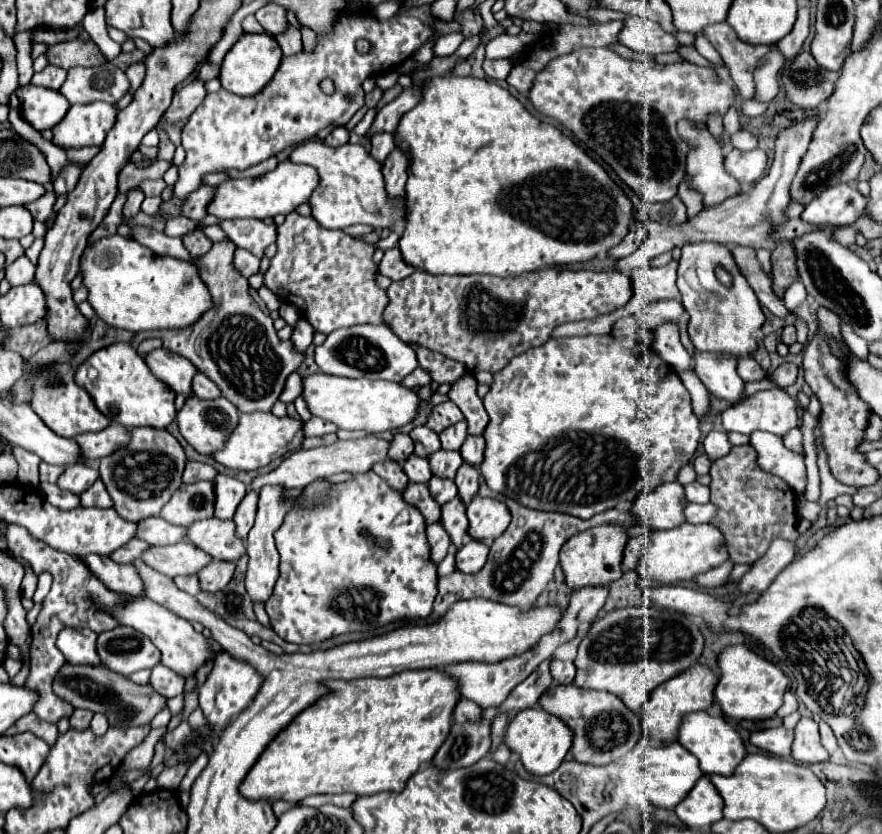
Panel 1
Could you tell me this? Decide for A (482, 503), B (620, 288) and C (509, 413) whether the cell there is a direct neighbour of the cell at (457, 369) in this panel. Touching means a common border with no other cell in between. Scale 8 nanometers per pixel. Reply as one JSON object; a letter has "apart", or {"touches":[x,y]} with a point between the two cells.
{"A":"apart","B":{"touches":[441,353]},"C":"apart"}

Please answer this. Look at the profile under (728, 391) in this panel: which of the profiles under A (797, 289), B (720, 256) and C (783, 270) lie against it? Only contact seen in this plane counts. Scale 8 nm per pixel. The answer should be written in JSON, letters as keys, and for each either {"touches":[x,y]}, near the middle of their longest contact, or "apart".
{"A":"apart","B":{"touches":[716,353]},"C":"apart"}

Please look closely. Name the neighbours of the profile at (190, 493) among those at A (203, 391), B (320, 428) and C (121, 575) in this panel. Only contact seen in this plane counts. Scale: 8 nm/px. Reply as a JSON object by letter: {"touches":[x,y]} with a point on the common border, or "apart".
{"A":"apart","B":"apart","C":"apart"}

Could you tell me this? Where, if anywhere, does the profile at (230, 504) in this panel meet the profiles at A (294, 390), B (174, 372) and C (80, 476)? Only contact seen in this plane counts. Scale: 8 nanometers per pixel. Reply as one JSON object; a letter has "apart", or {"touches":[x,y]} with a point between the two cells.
{"A":"apart","B":"apart","C":"apart"}

